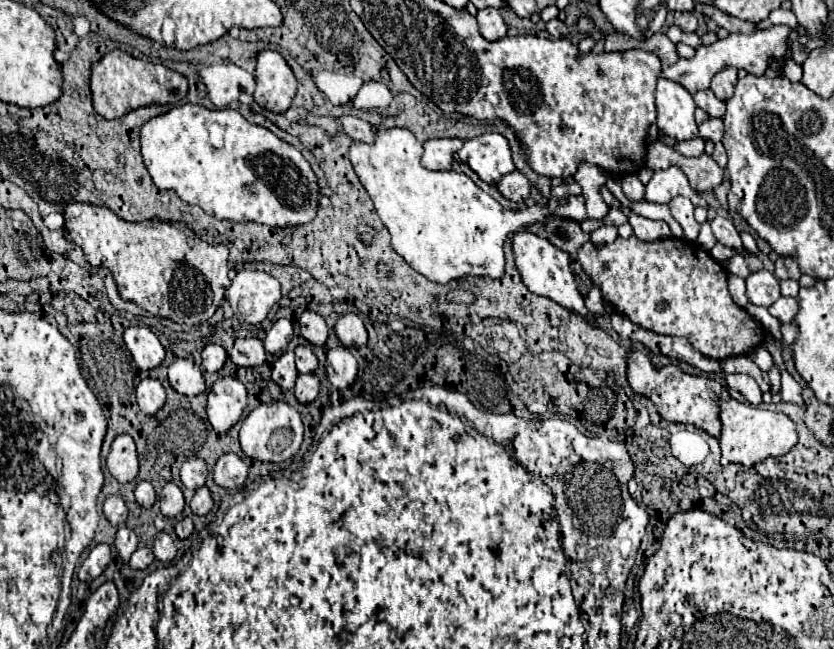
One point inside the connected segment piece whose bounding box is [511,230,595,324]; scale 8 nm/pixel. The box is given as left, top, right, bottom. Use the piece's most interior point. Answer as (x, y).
(544, 270)

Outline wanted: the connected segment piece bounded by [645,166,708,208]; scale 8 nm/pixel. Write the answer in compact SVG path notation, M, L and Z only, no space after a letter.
M671 166L667 170L659 170L653 174L649 184L645 186L645 202L655 202L655 204L667 204L675 196L687 196L691 198L693 204L707 208L708 205L695 190L691 190L685 174L677 168Z

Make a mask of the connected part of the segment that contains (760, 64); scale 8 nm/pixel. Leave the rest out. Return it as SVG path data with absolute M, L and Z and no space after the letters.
M771 26L767 30L753 32L753 34L729 34L725 40L717 40L715 44L697 48L697 54L693 58L679 58L677 64L663 68L663 72L659 76L681 84L691 94L695 94L699 90L707 90L711 78L717 72L721 72L725 66L745 68L749 74L763 76L767 66L769 66L769 56L777 56L779 58L779 56L785 54L789 32L791 32L791 28L787 28L787 26Z

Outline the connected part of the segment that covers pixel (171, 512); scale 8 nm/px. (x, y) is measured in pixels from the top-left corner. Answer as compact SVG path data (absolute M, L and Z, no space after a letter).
M173 482L165 484L163 494L161 494L161 512L163 512L163 516L175 518L183 512L183 506L185 506L185 498L183 498L181 488Z

